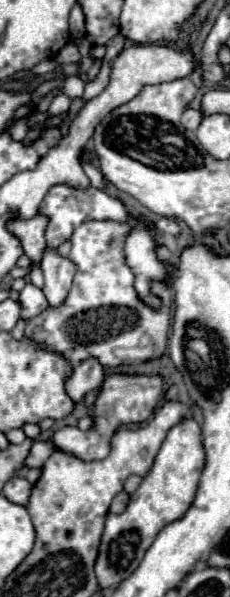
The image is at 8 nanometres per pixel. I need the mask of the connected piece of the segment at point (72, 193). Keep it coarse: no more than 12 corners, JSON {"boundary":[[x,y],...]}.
{"boundary":[[52,186],[40,210],[48,248],[84,220],[126,220],[124,202],[92,188]]}

